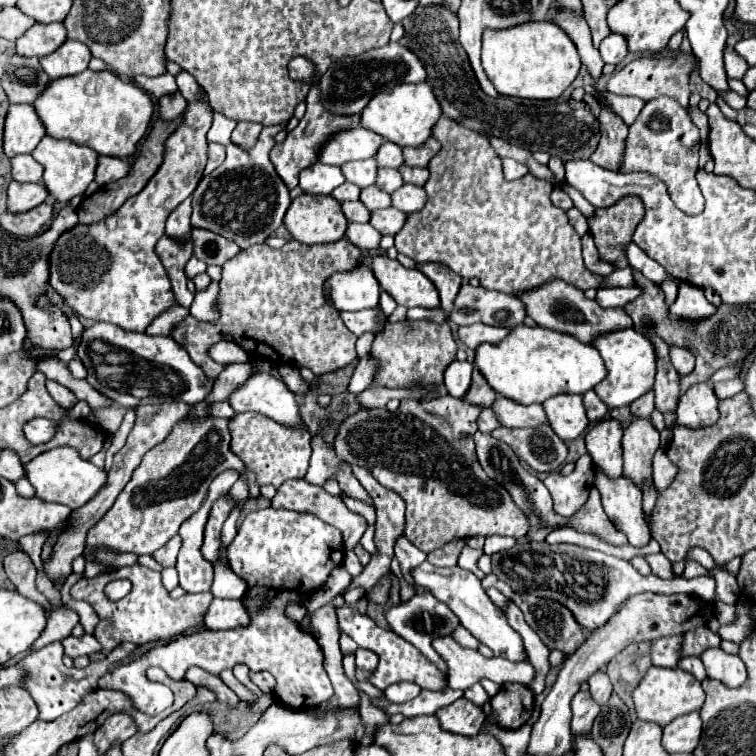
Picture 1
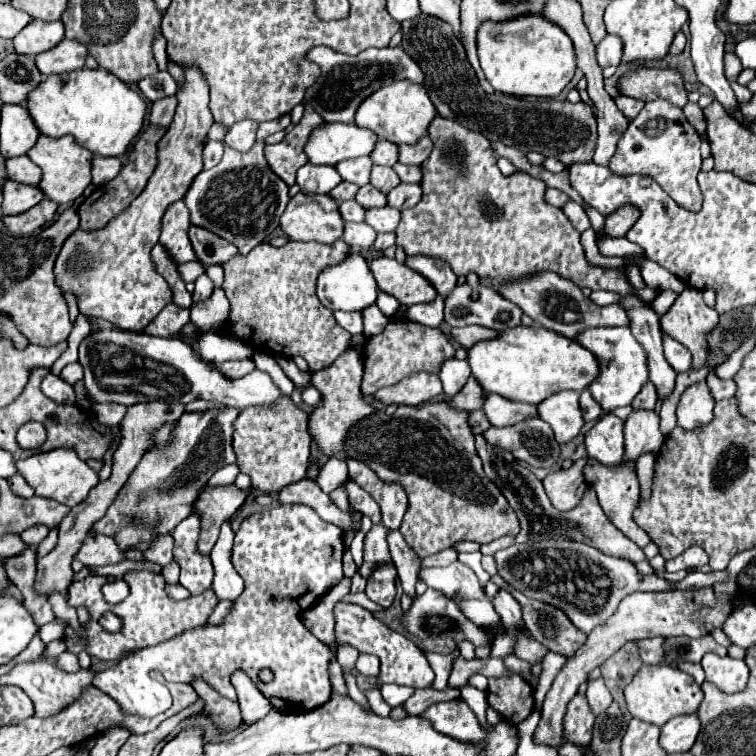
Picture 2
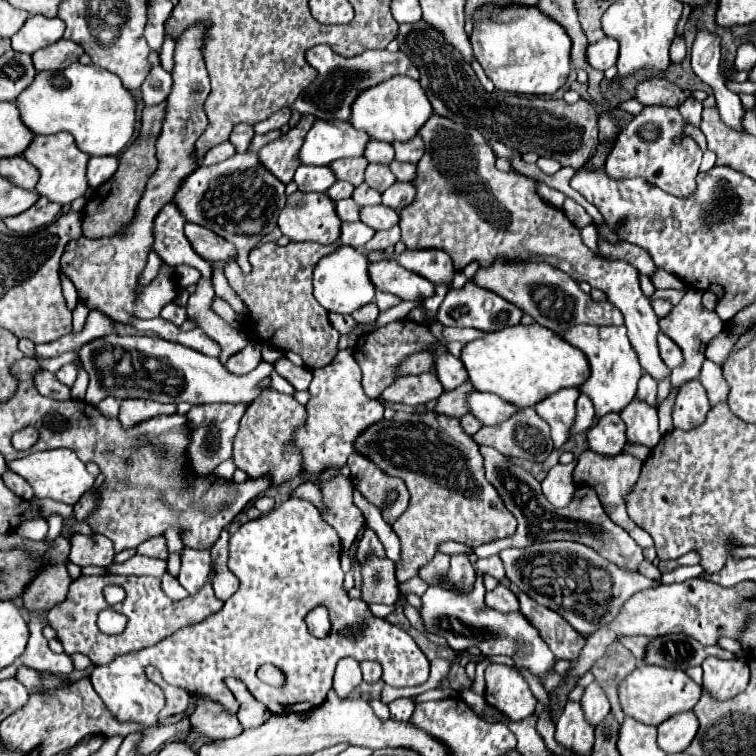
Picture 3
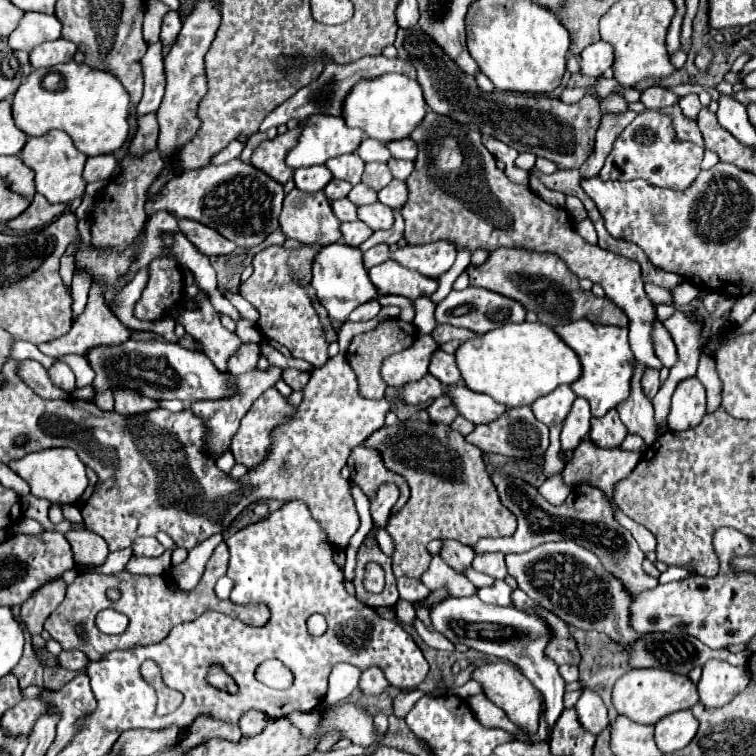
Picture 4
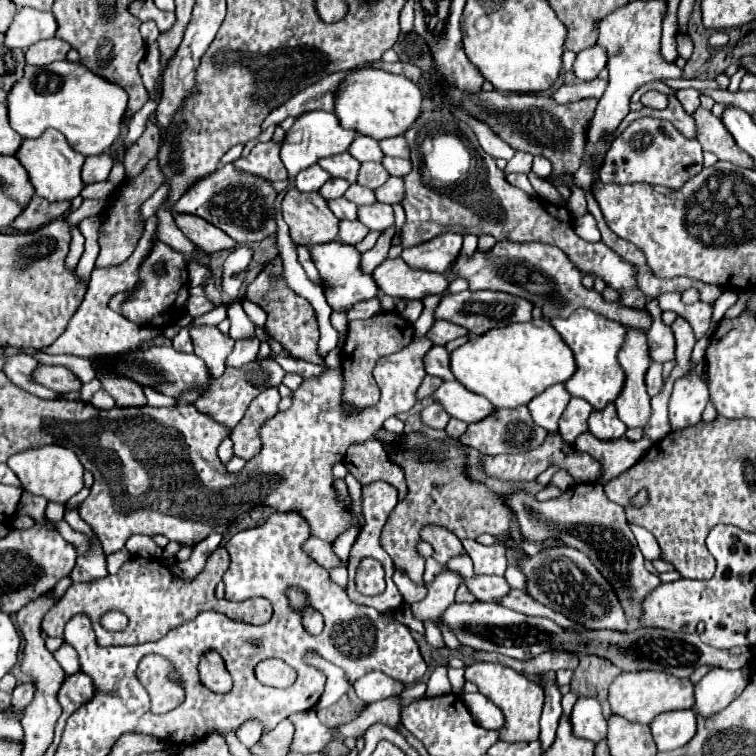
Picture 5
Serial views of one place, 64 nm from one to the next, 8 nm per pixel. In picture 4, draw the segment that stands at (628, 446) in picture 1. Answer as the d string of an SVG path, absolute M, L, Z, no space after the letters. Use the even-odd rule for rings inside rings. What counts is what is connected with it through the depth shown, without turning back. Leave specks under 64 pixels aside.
M636 362L636 374L634 374L634 380L632 380L632 394L626 402L620 404L618 414L620 414L620 420L628 428L628 434L642 436L642 440L650 446L658 438L658 434L656 434L658 424L654 420L652 402L648 402L648 398L640 390L642 372L644 372L644 364Z

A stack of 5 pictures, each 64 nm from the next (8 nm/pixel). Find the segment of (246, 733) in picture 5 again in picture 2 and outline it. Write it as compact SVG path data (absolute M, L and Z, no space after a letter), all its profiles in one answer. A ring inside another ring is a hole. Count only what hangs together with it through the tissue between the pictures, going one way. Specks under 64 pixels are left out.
M236 670L232 674L232 686L238 692L238 702L240 702L240 710L242 710L242 720L244 722L252 724L254 720L264 718L270 712L272 706L268 704L268 698L260 696L256 684L248 678L246 672Z

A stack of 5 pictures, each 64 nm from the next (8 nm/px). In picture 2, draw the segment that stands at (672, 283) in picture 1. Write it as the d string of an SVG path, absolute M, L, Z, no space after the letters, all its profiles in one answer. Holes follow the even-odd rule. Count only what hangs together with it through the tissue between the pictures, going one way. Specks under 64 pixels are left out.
M662 290L662 292L656 296L656 302L654 302L656 312L658 312L658 314L664 314L664 312L674 304L676 296L678 296L678 294L672 292L672 290Z

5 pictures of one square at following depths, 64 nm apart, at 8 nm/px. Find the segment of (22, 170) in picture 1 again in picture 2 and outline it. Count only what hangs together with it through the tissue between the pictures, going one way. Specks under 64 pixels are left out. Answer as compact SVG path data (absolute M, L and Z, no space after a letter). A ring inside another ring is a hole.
M28 156L8 158L6 160L6 172L8 172L10 180L30 184L30 186L38 186L38 182L42 180L42 170Z

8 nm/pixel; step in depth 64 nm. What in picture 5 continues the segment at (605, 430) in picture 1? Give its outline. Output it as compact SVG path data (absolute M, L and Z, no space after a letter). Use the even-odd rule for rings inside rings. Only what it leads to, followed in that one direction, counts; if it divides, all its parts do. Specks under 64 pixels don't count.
M608 404L604 408L604 412L592 412L588 418L588 426L590 432L600 438L600 440L616 440L616 438L624 438L626 426L624 422L620 422L614 404Z

